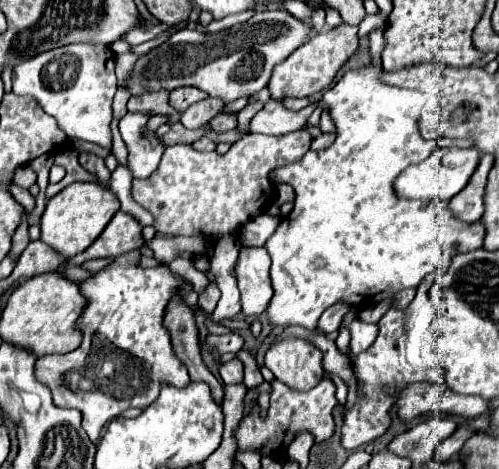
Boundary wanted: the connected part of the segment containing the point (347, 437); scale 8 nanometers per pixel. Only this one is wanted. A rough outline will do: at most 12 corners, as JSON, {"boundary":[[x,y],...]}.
{"boundary":[[425,279],[404,311],[352,363],[362,399],[344,415],[342,447],[386,432],[410,383],[444,383]]}

